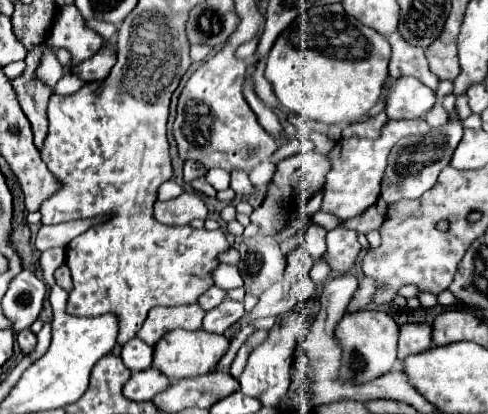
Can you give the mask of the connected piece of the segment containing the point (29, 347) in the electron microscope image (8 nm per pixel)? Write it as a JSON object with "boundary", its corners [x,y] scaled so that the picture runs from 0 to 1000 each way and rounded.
{"boundary":[[[55,792],[55,797],[39,802],[39,812],[35,812],[35,831],[39,831],[39,841],[43,841],[43,850],[47,850],[47,855],[59,855],[59,850],[68,850],[68,845],[72,845],[76,816],[72,816],[72,807]]]}

